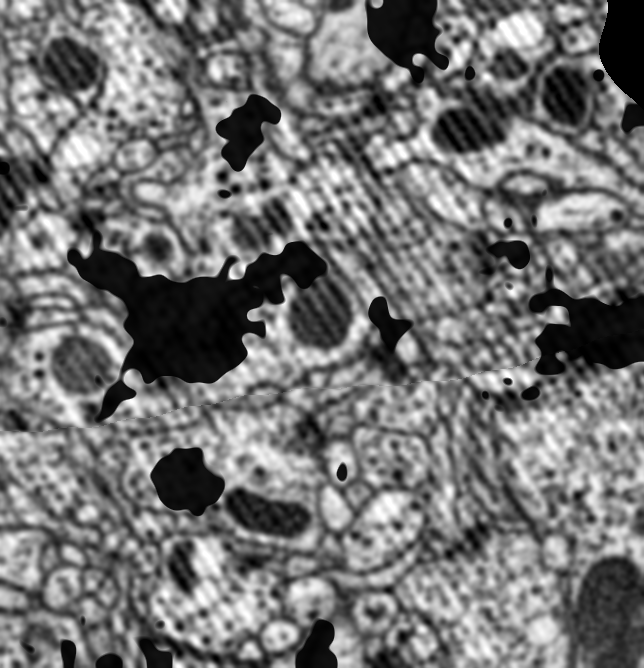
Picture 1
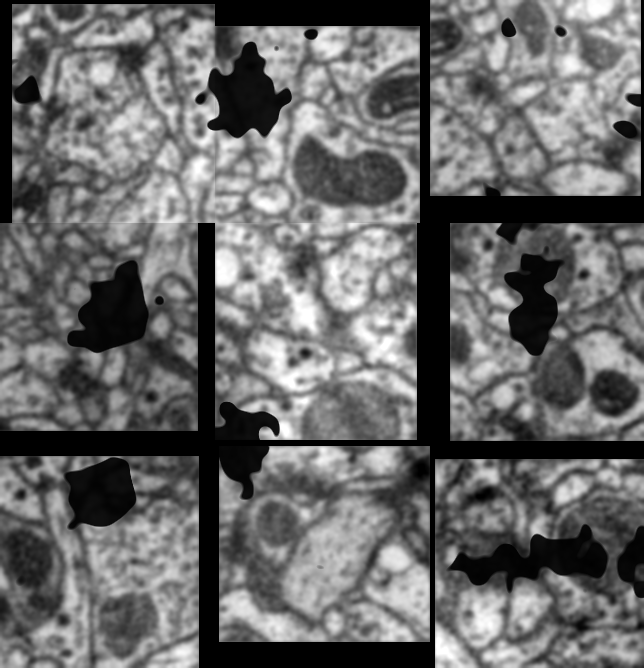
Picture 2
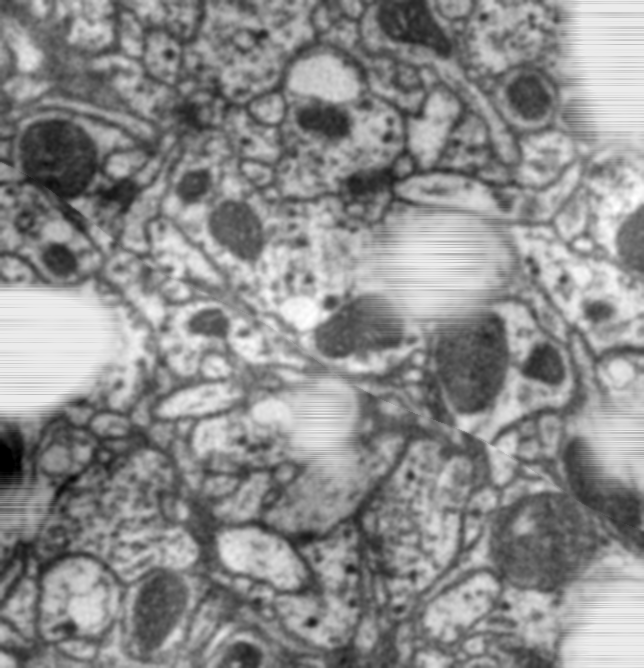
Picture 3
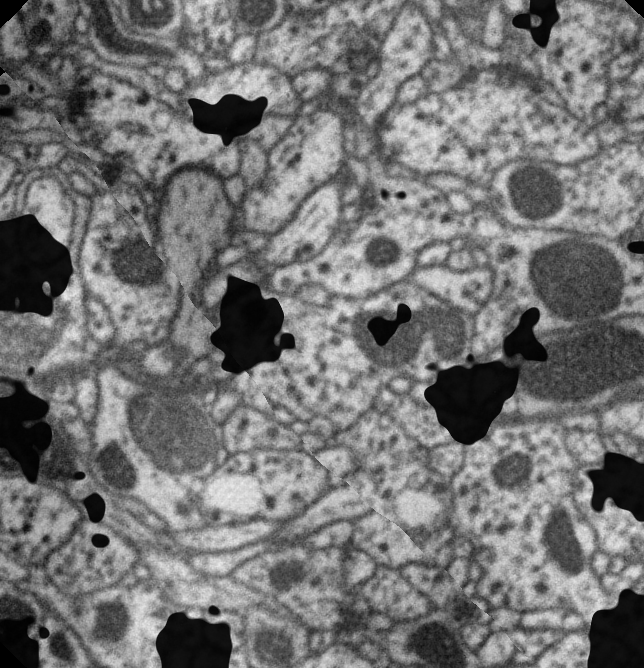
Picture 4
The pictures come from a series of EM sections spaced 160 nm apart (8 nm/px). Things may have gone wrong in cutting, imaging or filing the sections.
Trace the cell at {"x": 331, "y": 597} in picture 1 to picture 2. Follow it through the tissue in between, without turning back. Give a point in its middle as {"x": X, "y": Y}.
{"x": 314, "y": 78}

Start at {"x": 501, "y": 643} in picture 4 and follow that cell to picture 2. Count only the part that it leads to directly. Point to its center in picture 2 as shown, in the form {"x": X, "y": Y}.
{"x": 331, "y": 40}

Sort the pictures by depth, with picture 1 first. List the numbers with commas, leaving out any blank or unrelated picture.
1, 2, 3, 4

